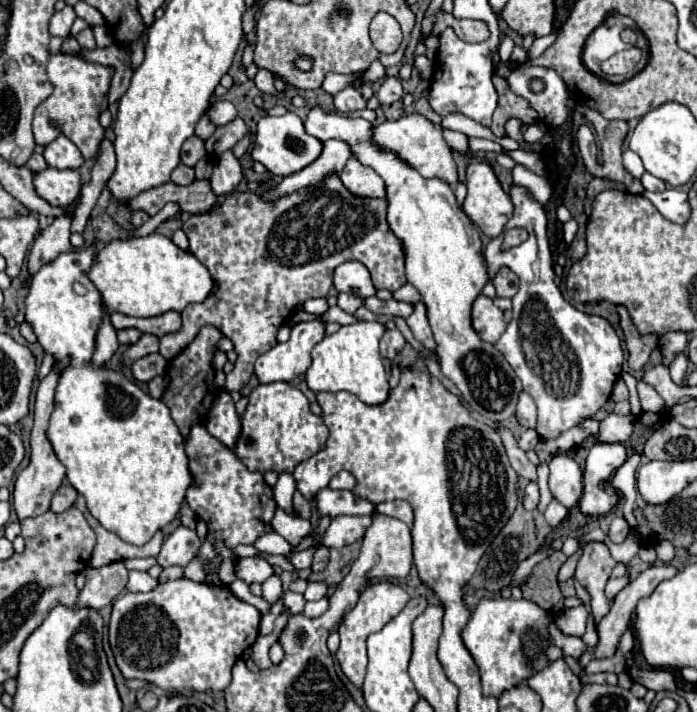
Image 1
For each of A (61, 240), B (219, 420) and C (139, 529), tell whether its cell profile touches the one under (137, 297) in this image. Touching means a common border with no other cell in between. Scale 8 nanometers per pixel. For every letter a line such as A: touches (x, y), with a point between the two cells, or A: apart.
A: apart
B: apart
C: touches (92, 280)

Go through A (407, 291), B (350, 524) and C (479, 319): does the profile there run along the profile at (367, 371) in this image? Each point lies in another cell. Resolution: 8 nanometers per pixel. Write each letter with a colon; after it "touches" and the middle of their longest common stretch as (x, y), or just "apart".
A: apart
B: apart
C: apart

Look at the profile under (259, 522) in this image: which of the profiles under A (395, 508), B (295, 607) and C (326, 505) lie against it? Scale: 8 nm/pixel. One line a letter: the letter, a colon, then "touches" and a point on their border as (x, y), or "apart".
A: apart
B: apart
C: apart

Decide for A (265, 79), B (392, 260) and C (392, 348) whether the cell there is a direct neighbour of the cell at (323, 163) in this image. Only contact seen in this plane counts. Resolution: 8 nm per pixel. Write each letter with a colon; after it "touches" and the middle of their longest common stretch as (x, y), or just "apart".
A: apart
B: touches (298, 189)
C: apart

